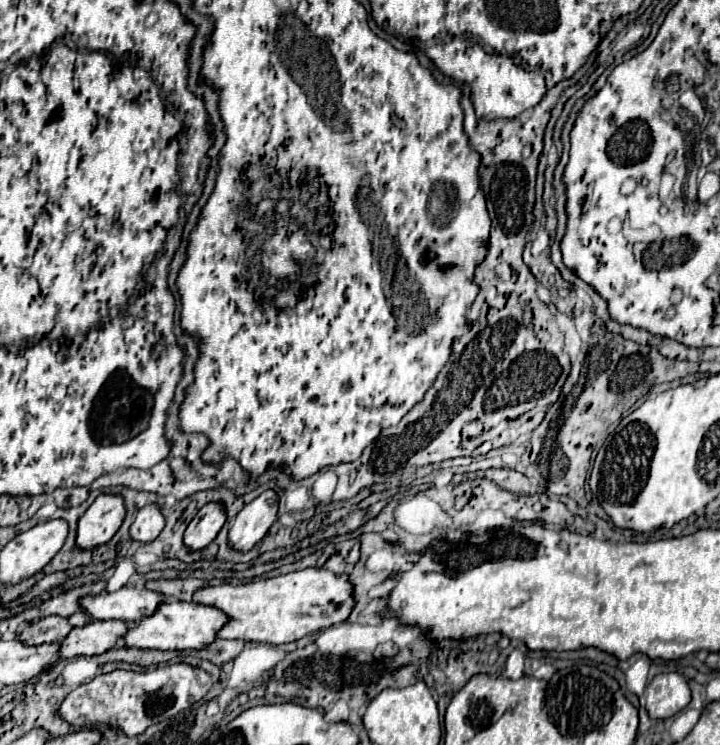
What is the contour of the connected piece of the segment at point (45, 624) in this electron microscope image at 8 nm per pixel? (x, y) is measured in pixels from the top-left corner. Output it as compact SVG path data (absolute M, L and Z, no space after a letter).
M48 616L32 622L24 632L16 636L18 642L24 646L40 646L50 642L60 642L70 632L70 626L60 616Z

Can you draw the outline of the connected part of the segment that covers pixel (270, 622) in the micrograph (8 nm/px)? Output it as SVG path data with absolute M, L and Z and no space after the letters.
M304 568L298 572L266 578L266 580L256 580L248 584L220 584L220 586L208 586L208 588L198 588L194 592L194 602L202 604L212 604L220 608L226 616L228 622L218 630L218 638L240 638L240 640L250 640L250 642L264 642L264 644L284 644L298 640L302 636L308 636L316 630L328 628L332 624L344 622L354 608L354 598L352 598L352 584L348 582L346 576L336 576L324 568Z

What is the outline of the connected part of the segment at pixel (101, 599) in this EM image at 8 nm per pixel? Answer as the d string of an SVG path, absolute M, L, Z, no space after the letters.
M120 588L116 592L102 592L96 596L82 596L82 610L94 620L124 620L136 622L142 616L150 616L160 602L162 594L154 594L146 588Z

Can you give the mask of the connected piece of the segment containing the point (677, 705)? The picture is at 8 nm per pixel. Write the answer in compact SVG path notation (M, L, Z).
M678 672L658 674L646 686L639 702L648 710L650 718L670 718L688 706L690 702L688 682Z

